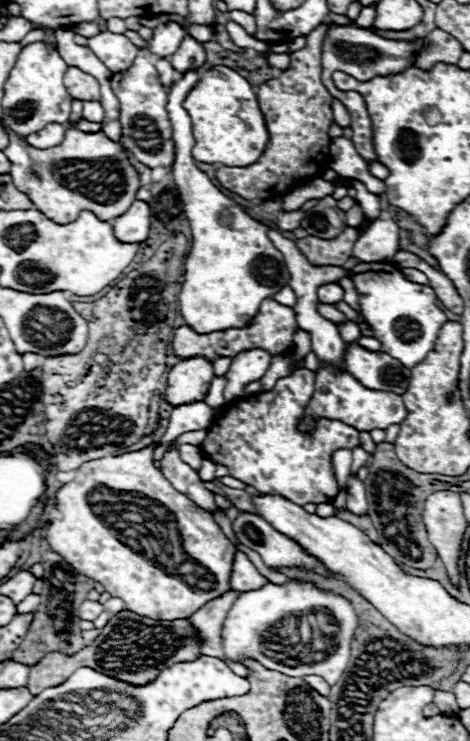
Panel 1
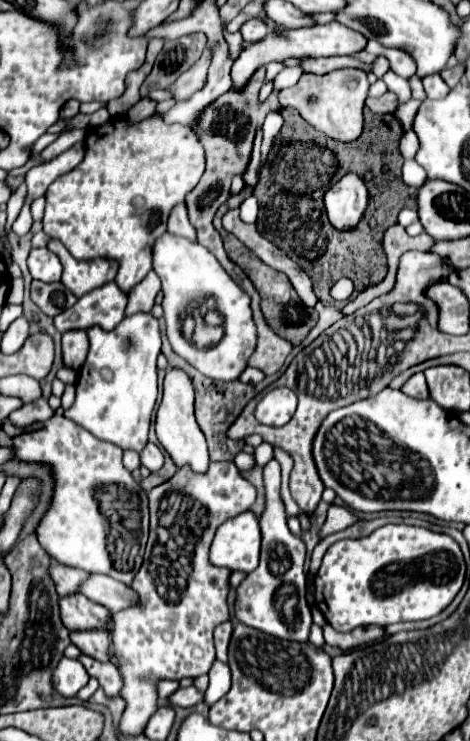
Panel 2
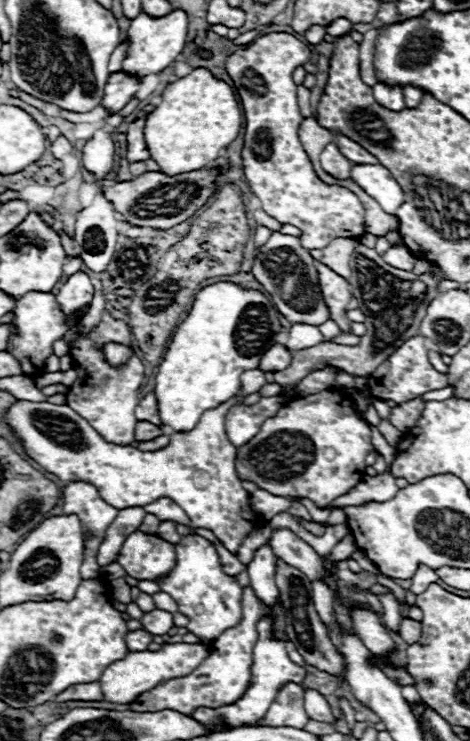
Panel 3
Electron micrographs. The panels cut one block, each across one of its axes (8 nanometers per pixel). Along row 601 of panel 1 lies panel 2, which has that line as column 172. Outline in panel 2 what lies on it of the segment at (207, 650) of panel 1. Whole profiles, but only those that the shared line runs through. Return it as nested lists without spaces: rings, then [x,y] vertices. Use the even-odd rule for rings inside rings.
[[[178,204],[170,218],[168,218],[168,232],[174,234],[174,236],[182,236],[190,242],[196,242],[196,232],[194,232],[194,226],[190,224],[188,220],[188,214],[186,214],[186,204]]]

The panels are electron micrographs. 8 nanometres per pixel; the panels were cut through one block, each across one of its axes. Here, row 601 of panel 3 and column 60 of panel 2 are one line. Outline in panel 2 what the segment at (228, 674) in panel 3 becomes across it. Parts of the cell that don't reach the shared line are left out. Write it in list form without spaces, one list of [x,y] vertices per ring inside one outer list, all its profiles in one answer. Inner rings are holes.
[[[50,240],[48,248],[60,258],[60,262],[64,266],[62,284],[70,292],[74,292],[76,298],[88,294],[94,288],[104,286],[106,282],[112,282],[116,276],[118,264],[114,264],[114,260],[104,260],[104,258],[96,258],[90,262],[76,260],[74,256],[70,256],[66,246],[58,240]]]

